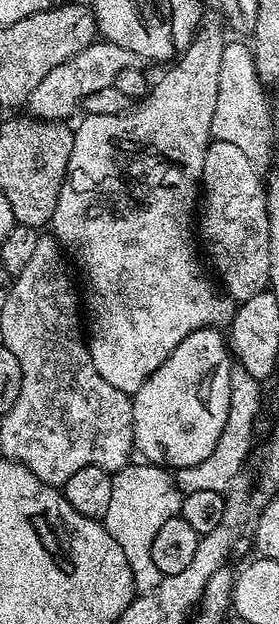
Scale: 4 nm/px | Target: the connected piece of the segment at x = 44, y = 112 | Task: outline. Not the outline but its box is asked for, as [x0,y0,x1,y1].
[27,39,139,121]

